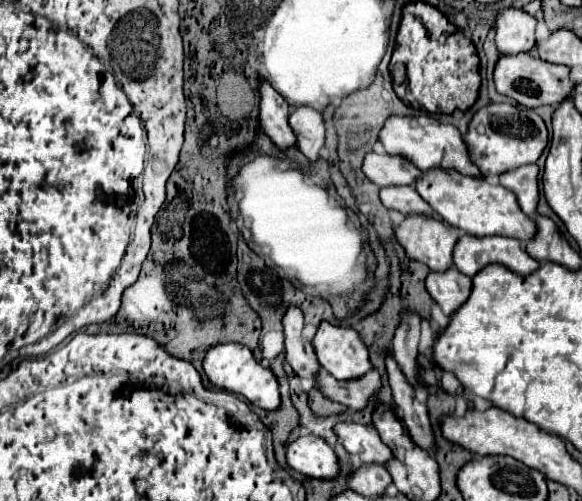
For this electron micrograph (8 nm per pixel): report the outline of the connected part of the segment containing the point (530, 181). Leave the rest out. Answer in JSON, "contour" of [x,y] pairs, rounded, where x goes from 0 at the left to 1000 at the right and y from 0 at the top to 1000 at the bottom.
{"contour":[[[905,327],[885,339],[875,339],[857,351],[857,367],[878,379],[888,391],[888,403],[895,419],[916,435],[923,423],[923,399],[926,399],[926,379],[923,379],[923,327]]]}

